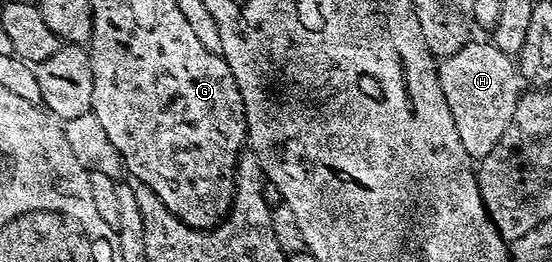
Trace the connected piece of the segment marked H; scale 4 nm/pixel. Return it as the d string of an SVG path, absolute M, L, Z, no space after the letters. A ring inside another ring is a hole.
M469 41L462 50L439 64L440 88L450 105L450 117L458 128L462 149L473 161L481 161L499 148L504 134L513 126L516 103L522 94L522 80L517 60L502 53L491 41Z

